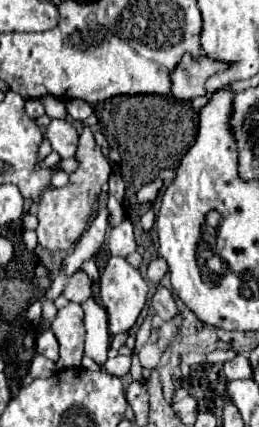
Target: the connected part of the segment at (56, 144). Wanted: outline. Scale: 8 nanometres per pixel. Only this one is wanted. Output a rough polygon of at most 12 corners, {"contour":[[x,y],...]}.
{"contour":[[51,120],[45,138],[61,158],[71,158],[77,130],[67,120]]}

